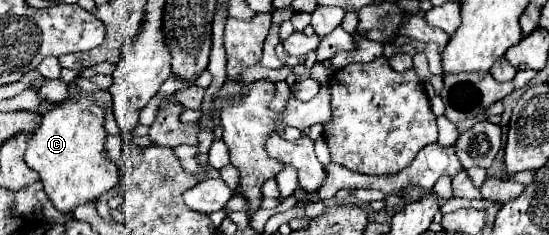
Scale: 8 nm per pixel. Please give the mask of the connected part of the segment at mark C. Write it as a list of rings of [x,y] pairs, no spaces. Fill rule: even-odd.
[[[80,97],[74,101],[66,101],[66,103],[58,105],[56,109],[48,111],[46,117],[42,117],[42,123],[40,123],[36,135],[28,141],[24,161],[30,165],[30,169],[34,169],[40,175],[46,197],[52,201],[52,205],[60,213],[72,213],[78,205],[98,199],[100,195],[104,195],[118,183],[118,167],[110,161],[110,157],[106,155],[106,149],[104,149],[106,133],[104,133],[102,123],[104,123],[104,111],[92,99]]]

